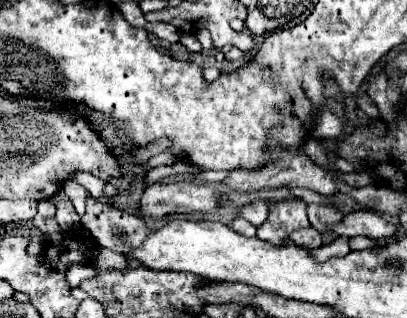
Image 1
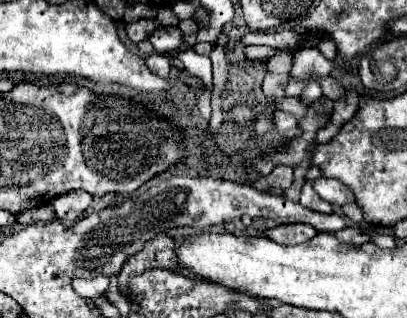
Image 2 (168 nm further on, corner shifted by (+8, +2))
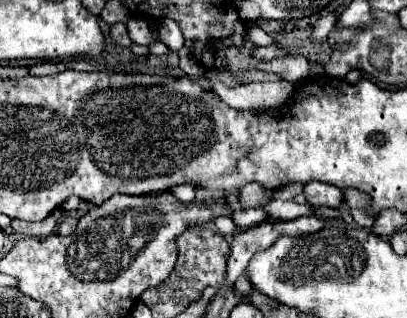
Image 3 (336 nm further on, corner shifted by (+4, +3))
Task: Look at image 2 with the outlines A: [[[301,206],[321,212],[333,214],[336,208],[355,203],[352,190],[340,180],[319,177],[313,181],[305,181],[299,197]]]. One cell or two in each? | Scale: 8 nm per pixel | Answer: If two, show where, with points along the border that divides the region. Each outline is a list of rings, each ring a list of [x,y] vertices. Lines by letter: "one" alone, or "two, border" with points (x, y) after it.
A: two, border (311, 181), (313, 189), (334, 207)

